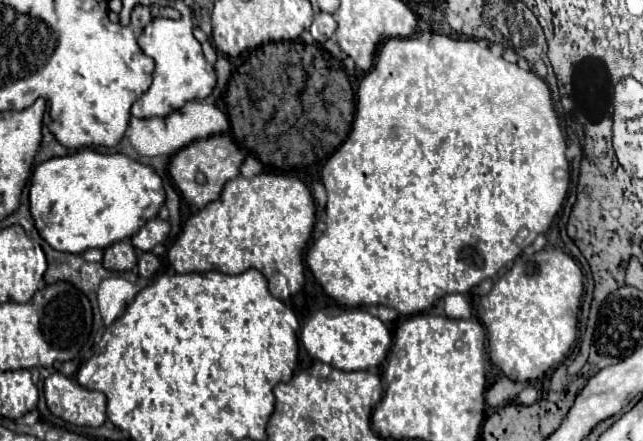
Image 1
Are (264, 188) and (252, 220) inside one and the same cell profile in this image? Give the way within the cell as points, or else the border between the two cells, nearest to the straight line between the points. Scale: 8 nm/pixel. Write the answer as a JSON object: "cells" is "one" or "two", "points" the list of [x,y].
{"cells":"one","points":[[259,217]]}

